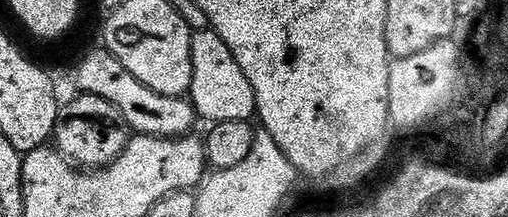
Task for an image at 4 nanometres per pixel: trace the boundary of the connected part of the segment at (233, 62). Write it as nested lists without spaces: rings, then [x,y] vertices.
[[[212,31],[193,35],[193,82],[189,88],[198,118],[209,120],[209,123],[227,123],[228,121],[252,122],[258,116],[257,96],[231,47],[223,43],[219,34]]]

